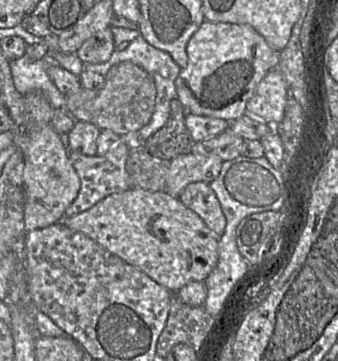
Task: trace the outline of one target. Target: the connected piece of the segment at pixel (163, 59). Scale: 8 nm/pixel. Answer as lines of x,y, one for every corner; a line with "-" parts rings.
137,37
135,39
128,41
128,46
120,51
115,52
110,60
106,63
99,64
85,64
84,69
98,72
101,75
107,74
109,68
120,62
131,62
149,73
155,82
156,86
156,104
153,115
149,123
139,130
130,132
121,136
122,141
126,144
129,150
139,150
143,149
146,141
159,129
161,129
167,122
170,116
170,103
177,96
175,81
181,72
181,67
173,60
168,52
160,50
151,44
149,44
143,37

